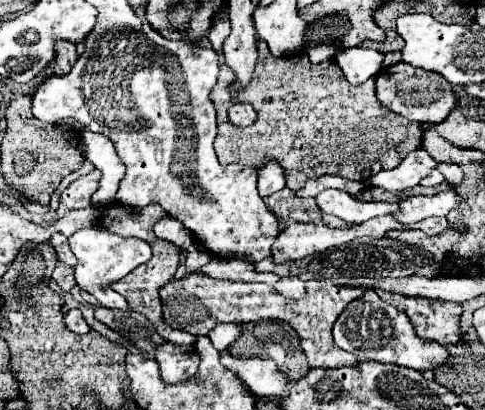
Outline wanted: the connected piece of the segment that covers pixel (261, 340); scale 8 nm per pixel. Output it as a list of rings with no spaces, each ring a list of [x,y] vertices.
[[[260,320],[260,322],[246,322],[240,324],[240,336],[234,340],[234,344],[228,346],[228,352],[236,358],[254,358],[258,356],[258,350],[264,350],[266,358],[272,358],[278,364],[278,370],[286,374],[288,382],[304,378],[304,374],[310,370],[304,352],[300,350],[300,340],[296,338],[296,332],[280,320]]]

